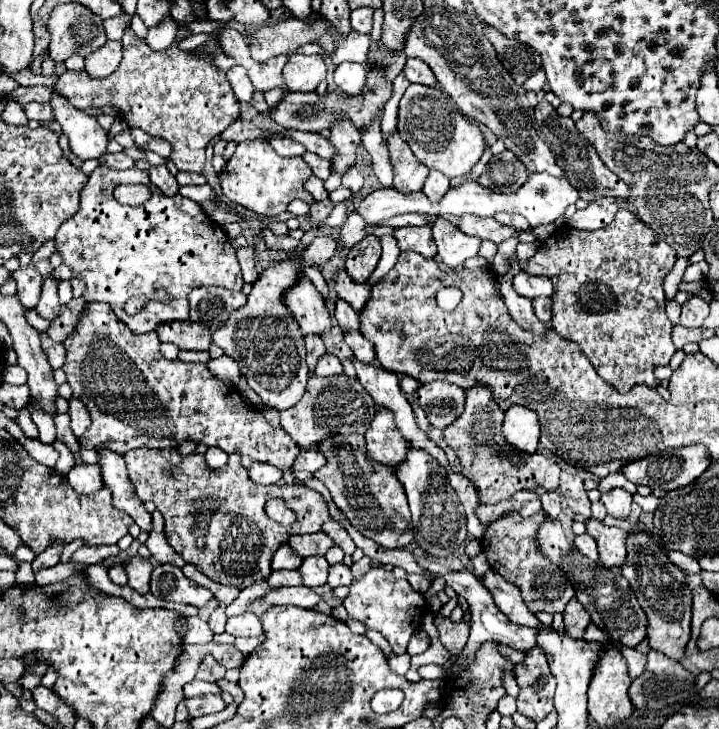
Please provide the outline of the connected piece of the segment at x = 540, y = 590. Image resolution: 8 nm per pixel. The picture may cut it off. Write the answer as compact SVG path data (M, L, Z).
M542 511L528 519L520 517L518 513L508 513L508 517L502 517L502 521L494 521L488 527L482 547L490 567L496 569L496 573L500 573L506 581L520 587L522 597L532 613L546 611L554 615L564 611L566 603L574 597L574 589L556 565L552 565L542 553L536 553L536 525L540 525L544 517L546 515Z

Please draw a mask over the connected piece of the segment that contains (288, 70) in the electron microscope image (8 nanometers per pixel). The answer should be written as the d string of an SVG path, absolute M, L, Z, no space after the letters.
M290 55L284 65L284 85L290 91L314 91L322 77L326 77L326 63L320 55Z

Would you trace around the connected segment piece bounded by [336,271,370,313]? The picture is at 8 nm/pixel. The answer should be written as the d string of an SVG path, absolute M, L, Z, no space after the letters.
M344 271L338 273L338 281L336 281L336 291L340 295L340 299L344 299L346 303L350 303L350 307L356 313L362 313L368 299L370 299L370 285L356 285Z

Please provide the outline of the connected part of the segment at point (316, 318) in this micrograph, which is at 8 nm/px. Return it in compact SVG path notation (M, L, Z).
M302 277L286 295L284 301L288 305L288 311L298 321L304 335L322 335L332 327L330 313L324 305L324 299L312 285L308 277Z

